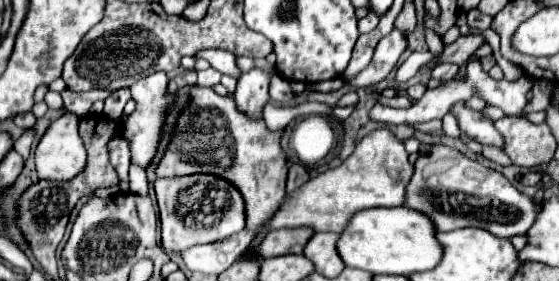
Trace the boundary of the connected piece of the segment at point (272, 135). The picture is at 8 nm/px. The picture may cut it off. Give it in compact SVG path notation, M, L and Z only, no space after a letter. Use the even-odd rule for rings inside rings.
M194 88L188 94L188 102L182 110L182 114L176 120L176 126L172 130L172 140L156 164L156 176L188 176L188 174L216 174L224 178L226 182L232 182L236 190L240 190L244 198L246 208L246 228L248 230L260 230L272 214L280 208L286 196L286 176L288 176L288 164L286 154L280 146L284 130L272 132L264 124L262 118L248 118L244 112L236 108L236 102L232 98L222 98L212 88Z

